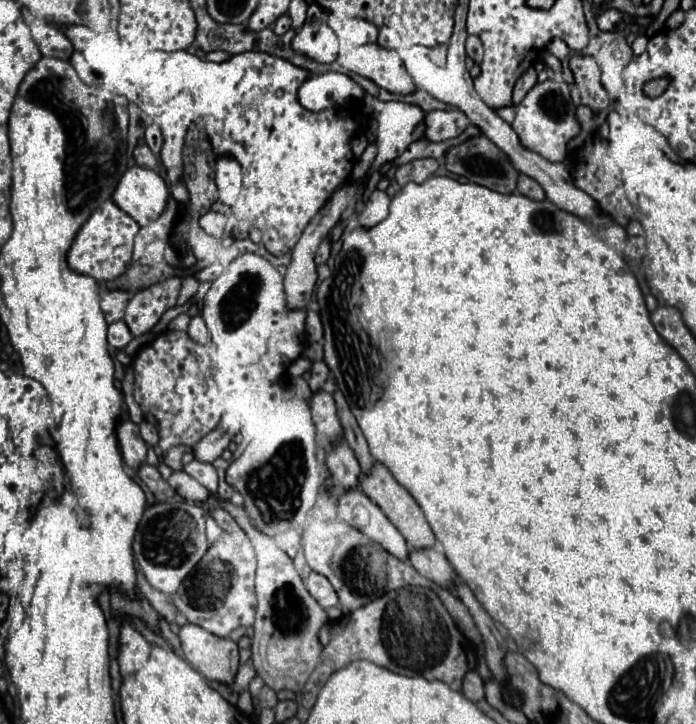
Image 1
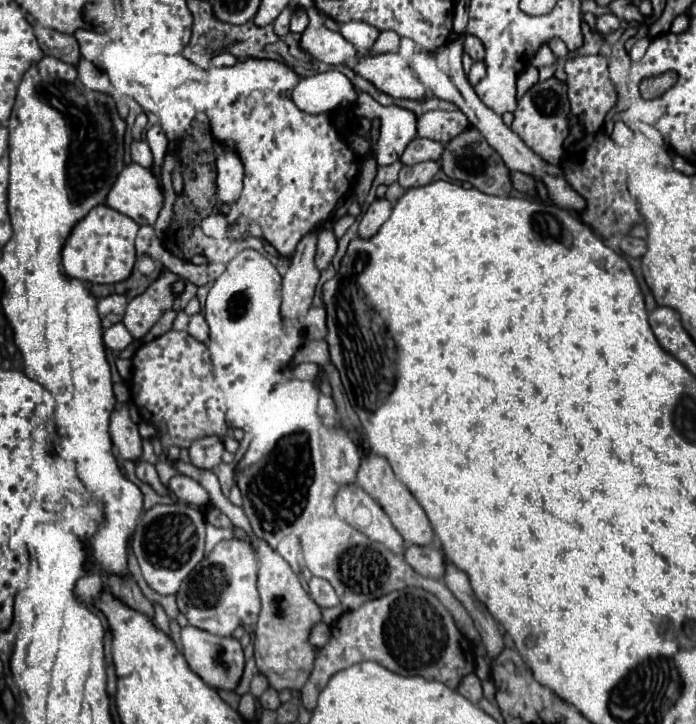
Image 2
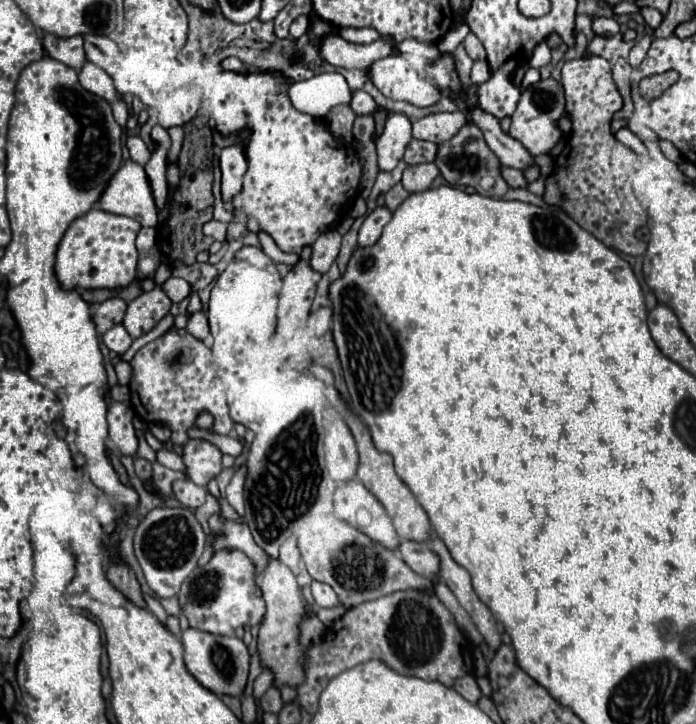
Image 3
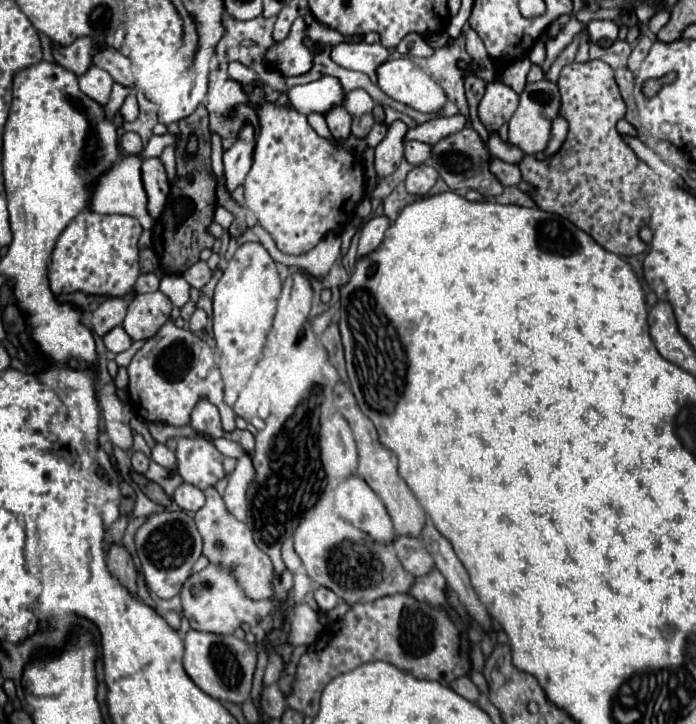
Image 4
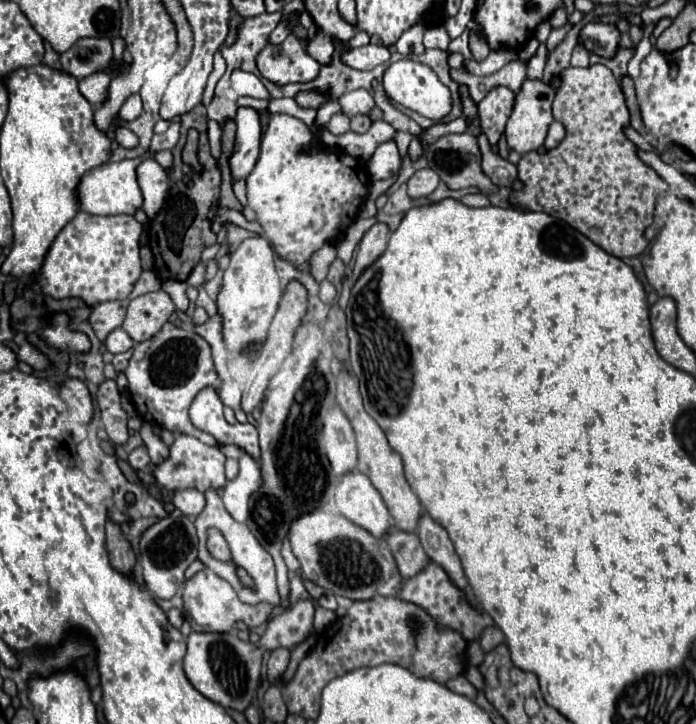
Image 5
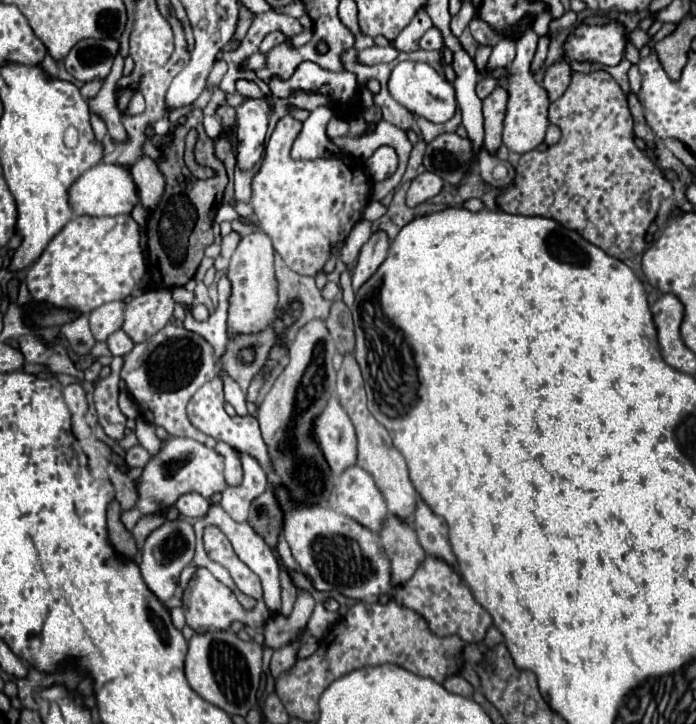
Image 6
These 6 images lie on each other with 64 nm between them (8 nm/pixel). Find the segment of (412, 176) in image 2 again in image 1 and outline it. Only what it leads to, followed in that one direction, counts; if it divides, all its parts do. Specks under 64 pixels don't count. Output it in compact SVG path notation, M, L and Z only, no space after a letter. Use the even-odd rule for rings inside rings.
M420 158L420 160L412 160L408 164L402 164L396 168L394 180L404 186L408 182L424 182L428 176L432 176L438 170L438 160L434 158Z

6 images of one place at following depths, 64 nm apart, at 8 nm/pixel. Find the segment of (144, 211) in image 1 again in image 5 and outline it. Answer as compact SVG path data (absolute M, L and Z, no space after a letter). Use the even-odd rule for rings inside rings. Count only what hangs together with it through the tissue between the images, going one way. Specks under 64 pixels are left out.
M142 158L108 162L92 172L88 172L78 186L80 208L84 212L92 212L92 214L100 214L100 216L134 214L138 208L142 208L142 192L140 192L138 180L136 180L136 168L140 162L142 162Z

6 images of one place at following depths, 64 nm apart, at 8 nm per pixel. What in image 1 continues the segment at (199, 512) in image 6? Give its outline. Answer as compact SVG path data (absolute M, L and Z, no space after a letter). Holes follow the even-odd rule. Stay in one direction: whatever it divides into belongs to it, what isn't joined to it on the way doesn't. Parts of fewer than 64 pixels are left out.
M172 472L172 476L168 478L168 484L172 484L172 488L188 502L204 502L210 496L208 490L186 472Z

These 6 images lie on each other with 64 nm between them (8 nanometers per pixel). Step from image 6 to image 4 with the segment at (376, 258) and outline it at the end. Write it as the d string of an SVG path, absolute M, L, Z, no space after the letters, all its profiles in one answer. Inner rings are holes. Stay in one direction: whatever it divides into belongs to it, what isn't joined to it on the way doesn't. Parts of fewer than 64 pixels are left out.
M374 216L364 224L358 242L358 256L366 256L368 252L376 250L382 244L388 224L390 224L388 216Z

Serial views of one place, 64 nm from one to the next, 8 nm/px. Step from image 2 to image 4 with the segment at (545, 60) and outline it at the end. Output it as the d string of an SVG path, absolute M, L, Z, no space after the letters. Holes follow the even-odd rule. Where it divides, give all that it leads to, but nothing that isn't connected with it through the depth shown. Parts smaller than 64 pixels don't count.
M540 40L540 42L536 42L536 46L530 52L530 62L536 66L542 66L544 60L546 60L546 44Z

